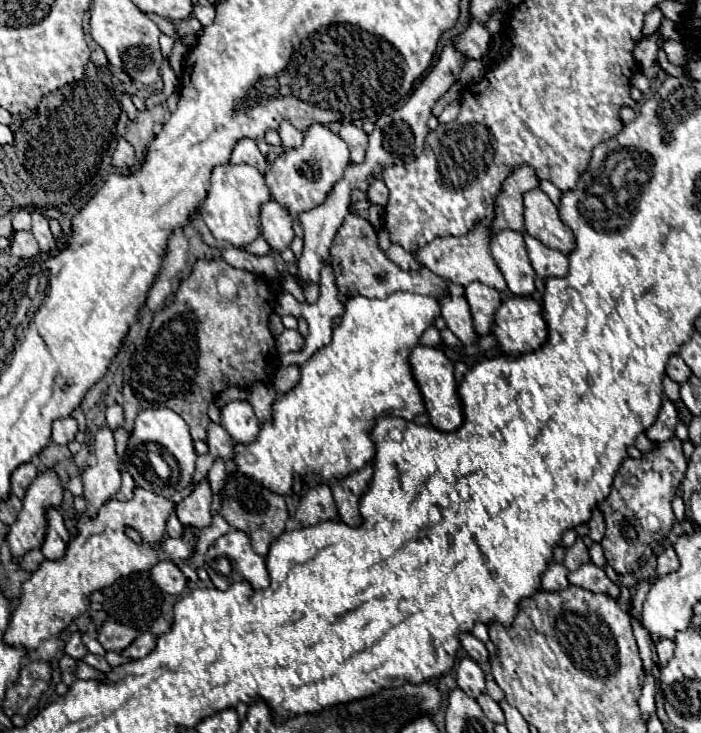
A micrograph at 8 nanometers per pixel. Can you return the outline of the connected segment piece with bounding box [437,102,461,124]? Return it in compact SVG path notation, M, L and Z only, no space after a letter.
M451 102L451 104L449 104L449 106L447 106L439 116L437 116L437 118L439 118L439 122L441 122L441 124L453 122L453 120L457 118L457 114L459 114L459 108L461 108L461 106L459 106L459 102Z

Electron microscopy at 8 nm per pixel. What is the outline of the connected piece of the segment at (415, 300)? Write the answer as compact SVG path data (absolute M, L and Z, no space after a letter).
M395 292L395 294L389 294L387 298L379 300L379 298L365 298L365 296L353 296L347 300L347 306L345 306L345 314L343 314L343 322L341 326L333 328L333 340L329 346L325 346L323 350L315 352L311 356L311 360L307 360L303 366L301 366L301 382L299 386L295 386L291 392L287 392L285 396L281 396L275 404L273 404L273 424L263 424L261 426L261 432L259 432L259 438L253 442L253 444L237 444L235 448L235 472L243 472L245 476L251 476L253 480L259 480L259 484L263 484L265 488L271 488L273 492L279 492L283 496L291 494L291 482L295 478L295 474L303 476L303 480L307 482L309 478L321 478L323 482L331 480L331 478L341 478L341 476L347 476L355 470L361 470L367 462L373 460L375 456L375 444L371 440L371 432L377 424L379 418L385 418L385 416L401 416L405 420L413 420L415 416L419 414L425 414L425 402L423 402L423 396L421 396L421 390L419 390L419 384L411 372L411 364L409 364L409 354L411 350L419 344L419 338L423 336L423 332L433 326L435 318L441 316L441 300L443 296L421 296L421 294L409 294L409 292Z

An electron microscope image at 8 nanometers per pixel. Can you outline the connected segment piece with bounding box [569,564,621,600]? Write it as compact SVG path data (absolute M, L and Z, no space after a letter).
M583 564L579 566L575 572L569 572L569 584L575 586L583 586L585 590L591 590L593 594L607 594L611 598L619 598L621 594L621 586L611 582L607 578L607 574L603 572L603 568L595 566L595 564Z

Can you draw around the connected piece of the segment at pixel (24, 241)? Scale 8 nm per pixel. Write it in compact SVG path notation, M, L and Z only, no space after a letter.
M15 232L13 234L13 244L11 244L11 256L15 258L33 258L37 256L39 244L37 240L31 236L31 232Z

